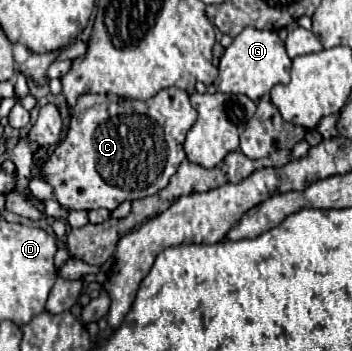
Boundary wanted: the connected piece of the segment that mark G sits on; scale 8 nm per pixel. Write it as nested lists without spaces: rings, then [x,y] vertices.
[[[245,27],[233,43],[225,49],[221,63],[219,63],[219,81],[217,89],[223,93],[243,93],[253,101],[259,101],[267,95],[273,85],[287,83],[291,71],[291,59],[285,53],[285,45],[275,31]]]

